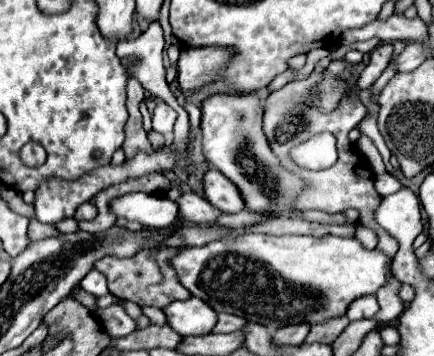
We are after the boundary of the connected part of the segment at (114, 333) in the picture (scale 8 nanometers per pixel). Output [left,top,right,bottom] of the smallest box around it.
[94,304,137,338]

